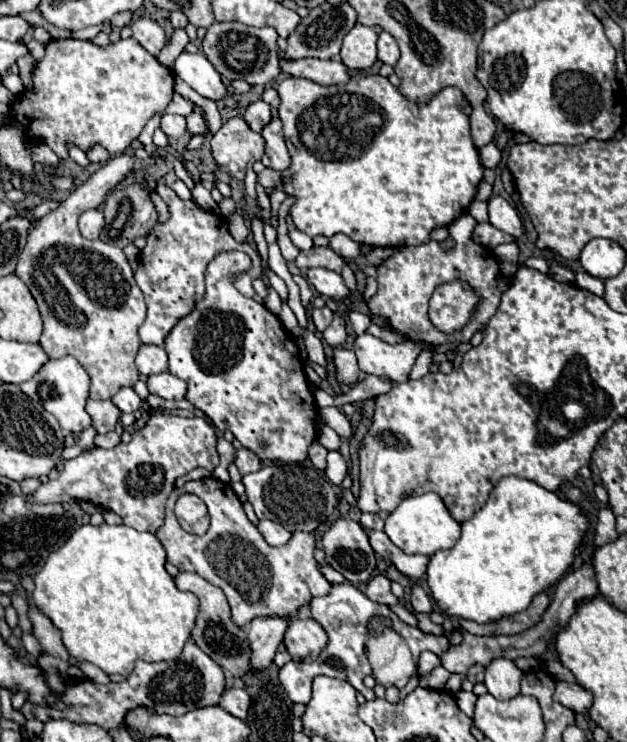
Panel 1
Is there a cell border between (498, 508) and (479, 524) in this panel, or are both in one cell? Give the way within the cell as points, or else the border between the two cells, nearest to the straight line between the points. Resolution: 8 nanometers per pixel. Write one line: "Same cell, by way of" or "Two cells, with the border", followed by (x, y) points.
Same cell, by way of (487, 517)

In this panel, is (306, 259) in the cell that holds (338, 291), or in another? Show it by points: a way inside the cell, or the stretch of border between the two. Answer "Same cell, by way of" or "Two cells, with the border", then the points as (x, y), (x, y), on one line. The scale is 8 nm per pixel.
Two cells, with the border (304, 272), (308, 271), (310, 268), (320, 267), (327, 268), (328, 270), (333, 270), (334, 272), (340, 273)

